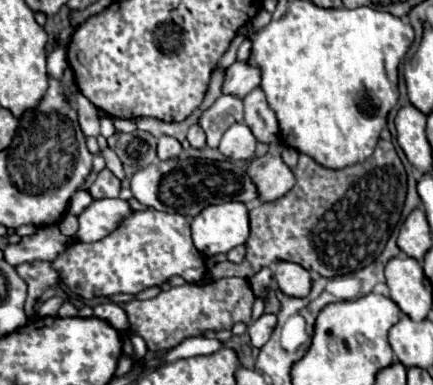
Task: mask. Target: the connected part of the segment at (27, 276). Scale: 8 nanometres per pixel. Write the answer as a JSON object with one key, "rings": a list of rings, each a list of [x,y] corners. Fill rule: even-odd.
{"rings":[[[45,260],[21,264],[21,266],[17,266],[17,272],[27,282],[28,286],[28,297],[24,306],[25,312],[28,318],[34,317],[36,313],[33,305],[47,288],[57,286],[61,282],[59,272],[51,266],[51,262],[45,262]]]}

